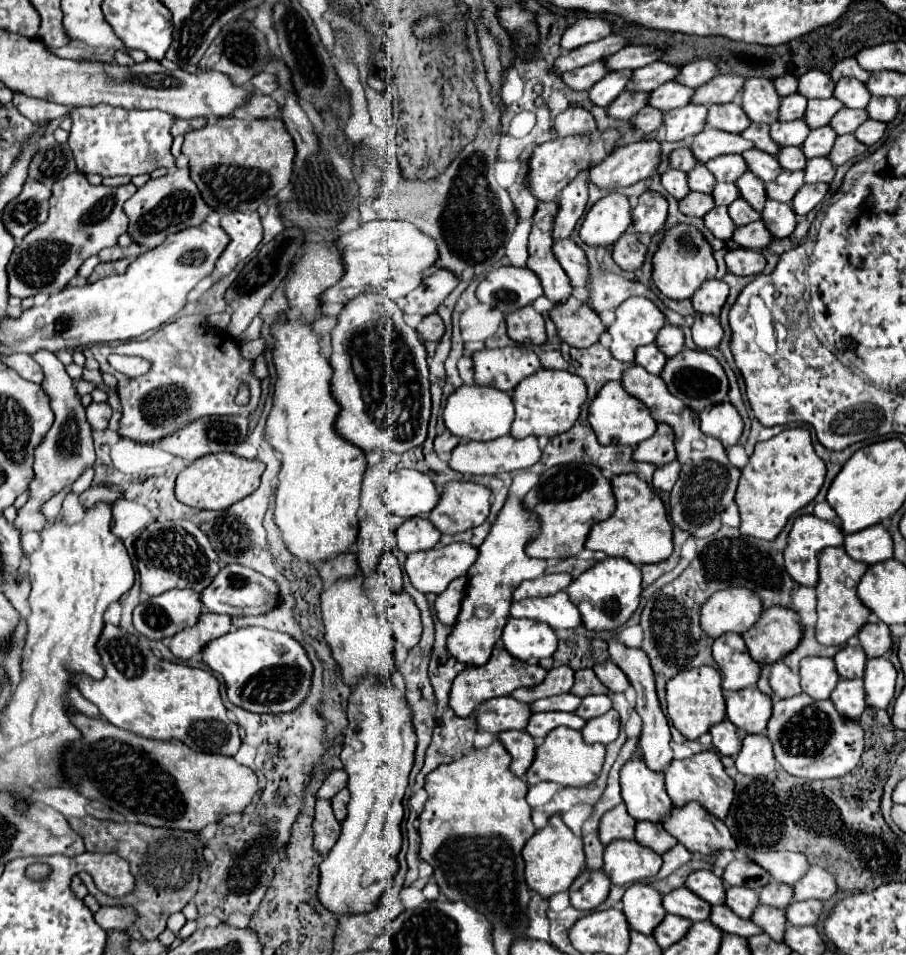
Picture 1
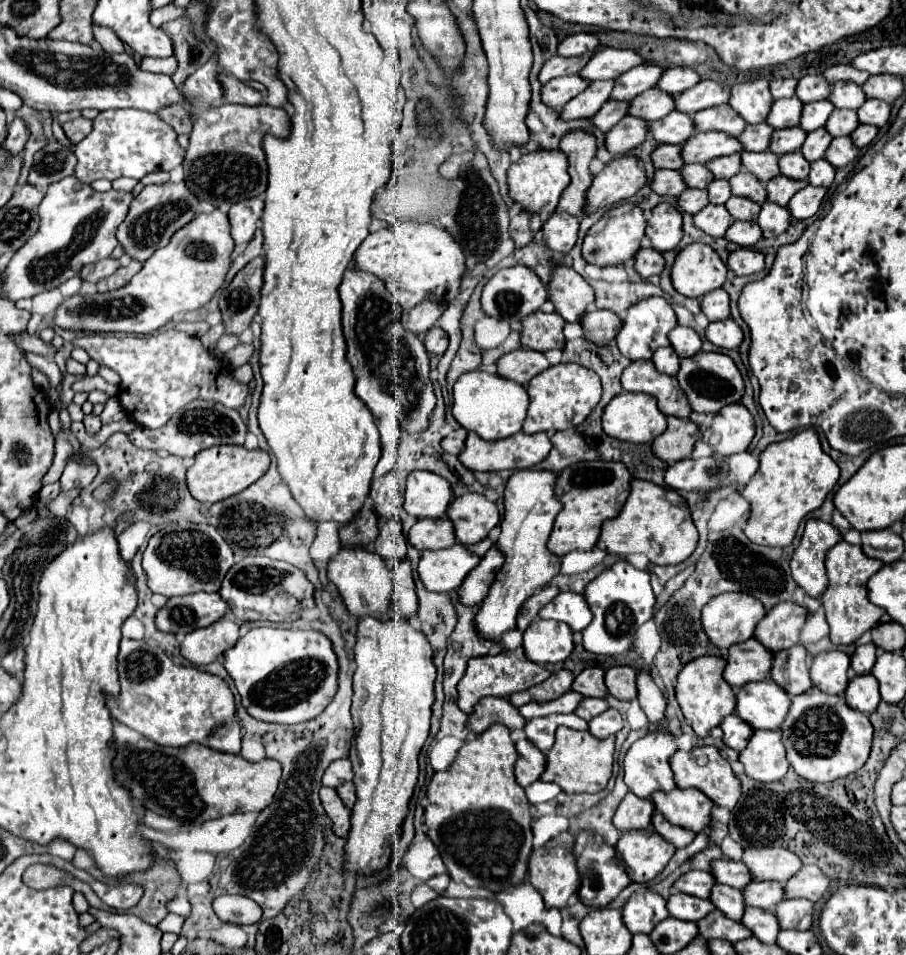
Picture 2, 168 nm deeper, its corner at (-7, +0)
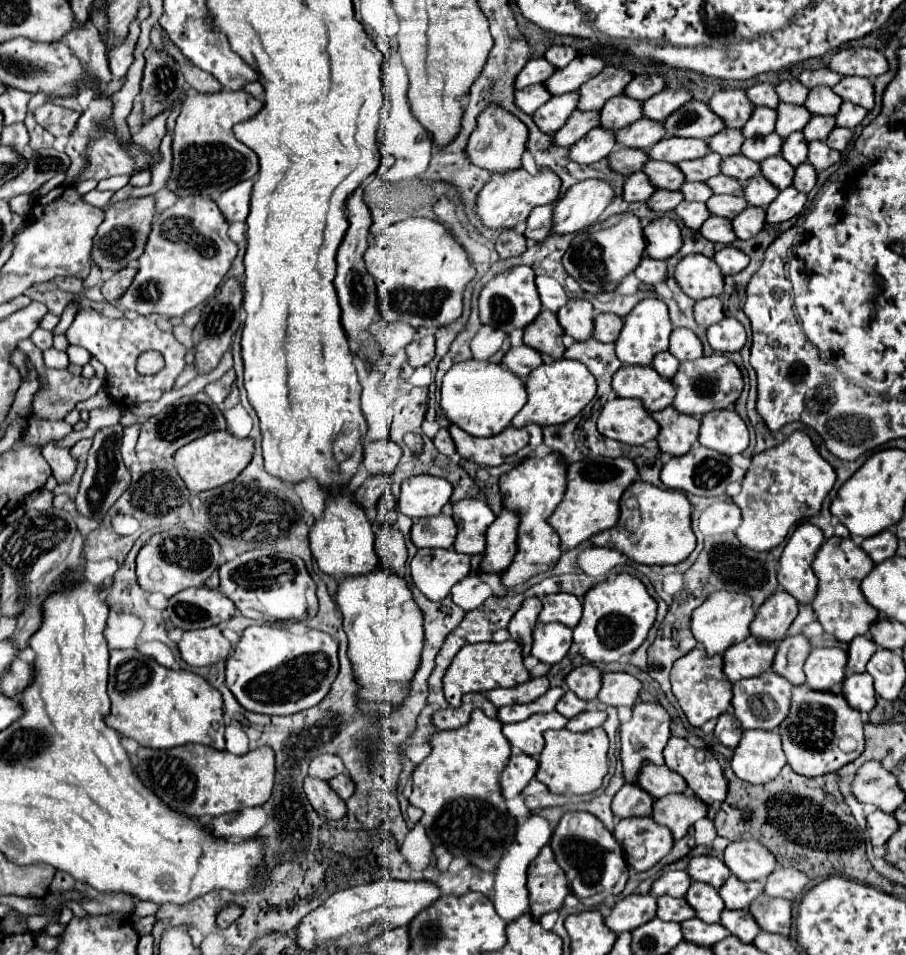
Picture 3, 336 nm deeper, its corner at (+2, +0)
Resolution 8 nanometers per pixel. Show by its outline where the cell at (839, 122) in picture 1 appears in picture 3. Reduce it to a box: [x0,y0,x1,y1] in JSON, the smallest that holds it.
[803,116,837,142]

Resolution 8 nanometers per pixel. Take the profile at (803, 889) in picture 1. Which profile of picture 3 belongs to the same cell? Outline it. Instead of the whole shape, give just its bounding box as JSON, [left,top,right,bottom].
[765,868,809,900]

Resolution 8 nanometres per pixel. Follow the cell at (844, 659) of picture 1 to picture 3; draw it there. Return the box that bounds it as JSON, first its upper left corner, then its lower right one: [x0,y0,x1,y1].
[847,636,877,672]

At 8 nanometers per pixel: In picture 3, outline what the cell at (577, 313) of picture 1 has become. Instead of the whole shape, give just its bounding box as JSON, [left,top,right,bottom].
[593,314,623,342]

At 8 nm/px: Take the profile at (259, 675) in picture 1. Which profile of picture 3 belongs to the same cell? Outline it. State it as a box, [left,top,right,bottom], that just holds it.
[225,626,339,716]

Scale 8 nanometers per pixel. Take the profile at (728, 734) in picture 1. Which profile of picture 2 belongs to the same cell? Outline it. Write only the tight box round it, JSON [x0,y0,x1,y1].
[720,714,752,752]

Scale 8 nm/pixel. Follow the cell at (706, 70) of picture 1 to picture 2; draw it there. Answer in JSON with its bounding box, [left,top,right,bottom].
[658,68,700,94]

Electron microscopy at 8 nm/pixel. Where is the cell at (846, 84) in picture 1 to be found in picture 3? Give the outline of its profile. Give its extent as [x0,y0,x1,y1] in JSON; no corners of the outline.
[805,86,841,114]

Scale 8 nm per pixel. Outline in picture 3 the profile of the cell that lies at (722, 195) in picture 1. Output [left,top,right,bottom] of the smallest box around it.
[681,182,713,202]

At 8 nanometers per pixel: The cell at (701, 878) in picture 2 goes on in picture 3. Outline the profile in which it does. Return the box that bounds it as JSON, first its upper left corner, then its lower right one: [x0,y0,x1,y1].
[651,872,691,898]

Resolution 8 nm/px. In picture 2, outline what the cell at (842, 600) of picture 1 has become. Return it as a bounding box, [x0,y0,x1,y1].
[822,542,884,644]

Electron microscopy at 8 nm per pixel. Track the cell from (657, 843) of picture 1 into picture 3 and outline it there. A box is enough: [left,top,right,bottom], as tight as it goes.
[653,794,707,840]

